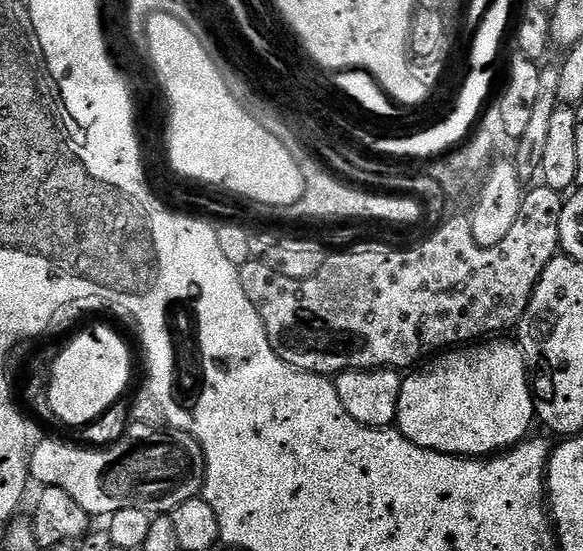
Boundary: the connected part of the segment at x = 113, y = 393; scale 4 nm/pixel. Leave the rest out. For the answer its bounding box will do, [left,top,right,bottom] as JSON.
[50,325,130,425]

